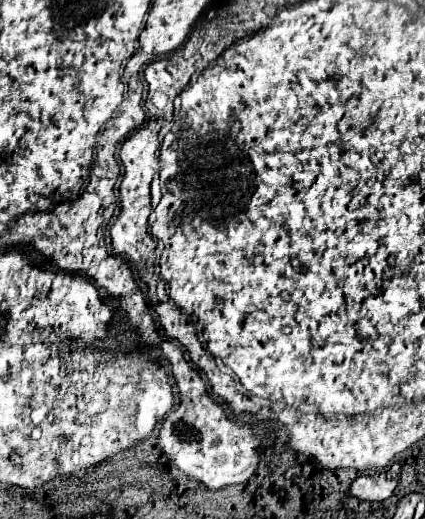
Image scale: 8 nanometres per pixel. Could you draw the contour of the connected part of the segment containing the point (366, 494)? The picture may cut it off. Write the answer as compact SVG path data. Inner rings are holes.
M393 463L387 471L379 475L359 475L353 481L349 493L363 501L385 501L387 497L393 495L399 483L399 473L401 473L401 465Z

